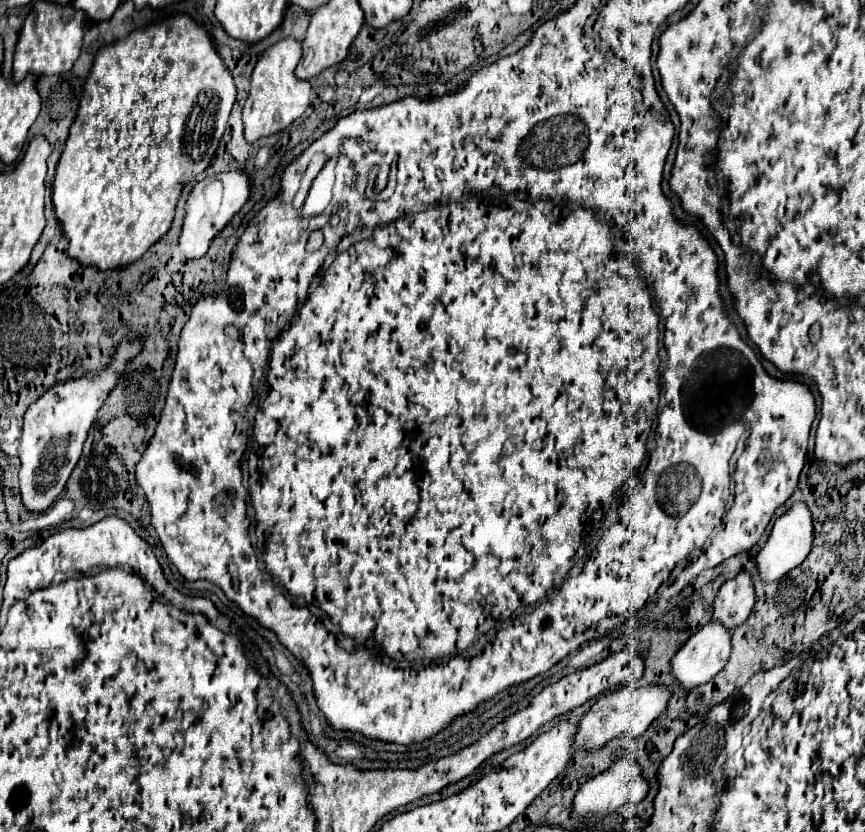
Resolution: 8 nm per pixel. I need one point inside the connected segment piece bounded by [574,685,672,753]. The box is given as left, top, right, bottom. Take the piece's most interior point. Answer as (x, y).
(631, 709)

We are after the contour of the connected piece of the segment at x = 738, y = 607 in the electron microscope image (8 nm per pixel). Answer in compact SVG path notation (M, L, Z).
M742 571L738 577L726 581L716 599L714 599L714 613L712 621L722 623L728 631L742 625L754 605L754 589L752 589L752 575Z

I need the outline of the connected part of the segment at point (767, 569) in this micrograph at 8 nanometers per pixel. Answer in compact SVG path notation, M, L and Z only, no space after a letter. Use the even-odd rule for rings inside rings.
M800 501L800 503L794 503L792 509L786 511L780 519L776 519L766 545L756 555L756 575L760 577L762 583L778 581L780 577L790 573L794 567L798 567L806 559L810 545L812 545L812 519L810 519L810 511L806 503Z

